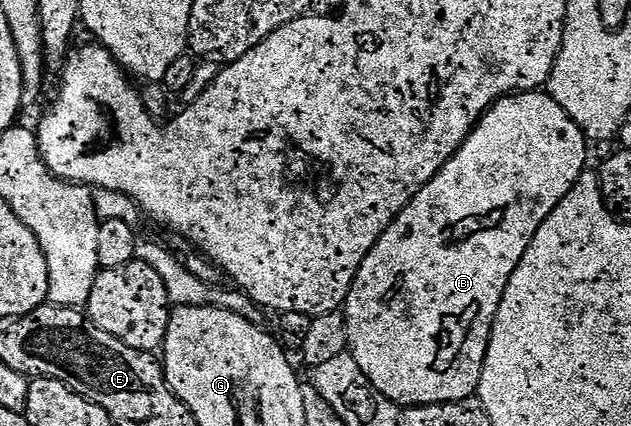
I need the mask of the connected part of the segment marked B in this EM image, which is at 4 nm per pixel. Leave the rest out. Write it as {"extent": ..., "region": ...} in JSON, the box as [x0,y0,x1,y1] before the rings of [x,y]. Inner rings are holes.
{"extent":[342,90,589,406],"region":[[[537,90],[534,92],[518,92],[510,96],[504,96],[496,101],[487,112],[480,118],[479,124],[472,129],[472,133],[464,139],[464,145],[451,156],[446,162],[446,166],[442,166],[442,170],[437,176],[428,183],[423,190],[412,199],[404,209],[396,215],[396,220],[387,228],[378,238],[378,242],[370,250],[370,254],[366,254],[366,258],[362,262],[362,266],[358,270],[358,274],[352,279],[352,286],[348,289],[348,299],[344,301],[342,309],[345,321],[348,323],[350,355],[356,359],[358,366],[366,374],[366,378],[370,378],[370,382],[377,390],[385,396],[386,399],[392,400],[397,406],[415,406],[418,404],[445,404],[446,402],[454,402],[455,400],[466,400],[477,395],[480,379],[482,378],[482,370],[484,362],[488,358],[488,343],[492,337],[492,327],[496,321],[498,314],[498,306],[504,297],[504,291],[508,285],[508,280],[514,274],[514,270],[518,266],[520,259],[524,257],[524,252],[528,248],[528,241],[531,240],[533,234],[538,230],[538,226],[542,226],[542,222],[546,222],[546,218],[556,209],[558,202],[562,202],[562,198],[566,198],[566,194],[578,182],[578,178],[586,171],[584,164],[588,160],[589,141],[586,139],[584,131],[578,127],[575,122],[566,114],[566,110],[562,110],[562,106],[558,106],[558,102],[554,102],[554,98],[548,95],[547,91]]]}

